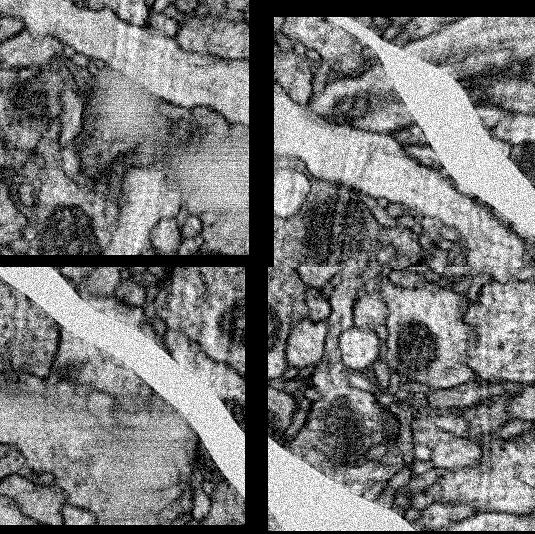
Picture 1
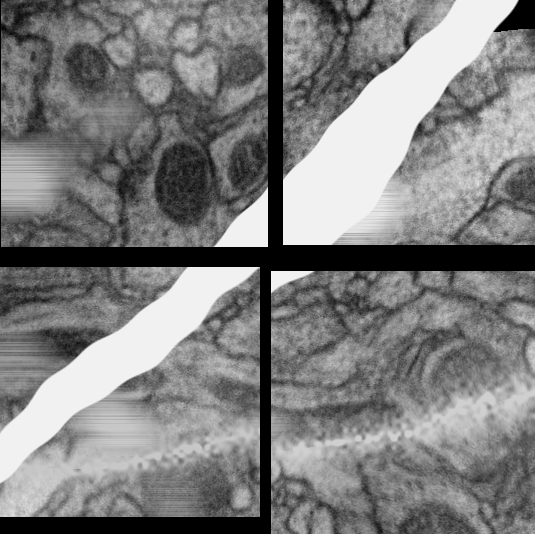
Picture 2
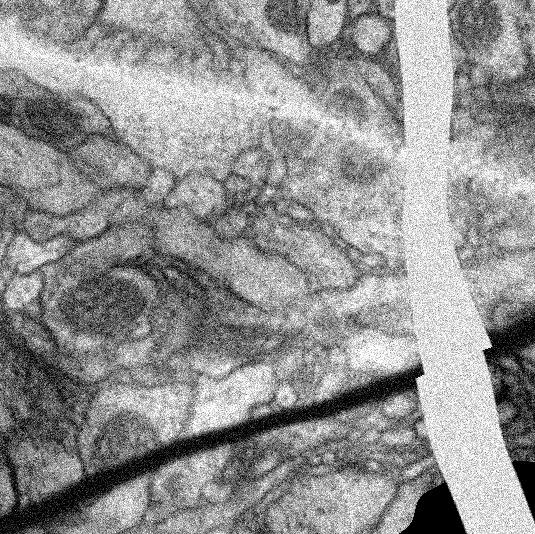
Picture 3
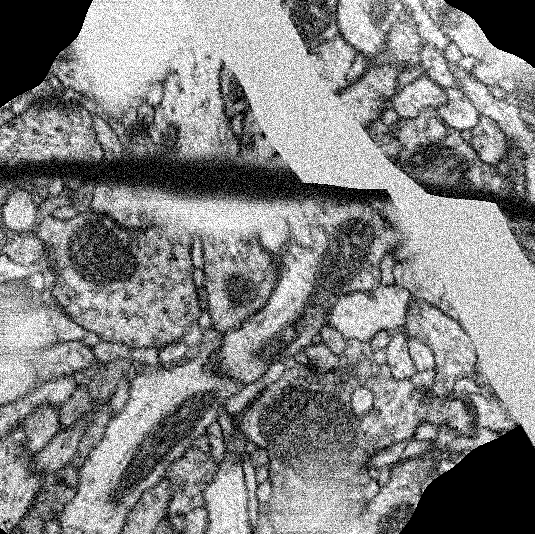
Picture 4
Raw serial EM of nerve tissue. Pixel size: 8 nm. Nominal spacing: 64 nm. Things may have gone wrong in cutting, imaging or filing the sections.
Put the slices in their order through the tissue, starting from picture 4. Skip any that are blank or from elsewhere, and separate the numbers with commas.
4, 2, 3, 1

